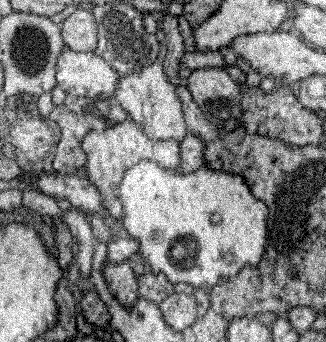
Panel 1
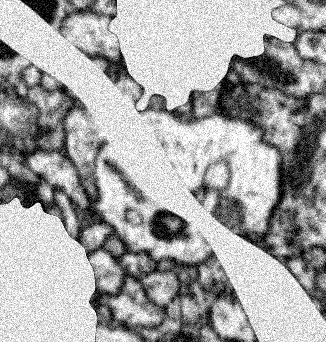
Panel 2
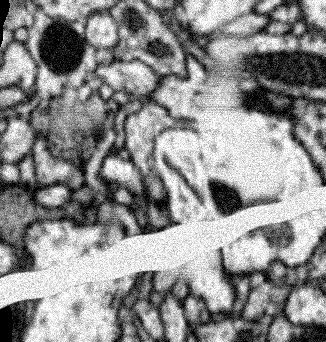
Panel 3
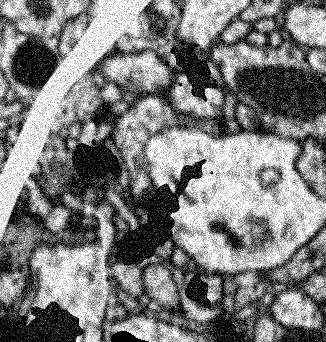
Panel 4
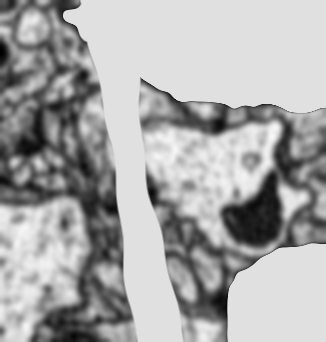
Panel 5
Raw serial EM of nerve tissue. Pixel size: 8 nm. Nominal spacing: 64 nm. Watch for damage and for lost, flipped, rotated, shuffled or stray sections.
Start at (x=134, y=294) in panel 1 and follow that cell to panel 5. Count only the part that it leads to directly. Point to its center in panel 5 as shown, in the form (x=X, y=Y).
(x=183, y=283)

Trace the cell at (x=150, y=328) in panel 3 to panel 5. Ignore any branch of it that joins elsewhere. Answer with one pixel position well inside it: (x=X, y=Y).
(x=111, y=274)

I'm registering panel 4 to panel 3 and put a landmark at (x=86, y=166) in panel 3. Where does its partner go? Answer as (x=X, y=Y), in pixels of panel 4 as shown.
(x=76, y=200)

